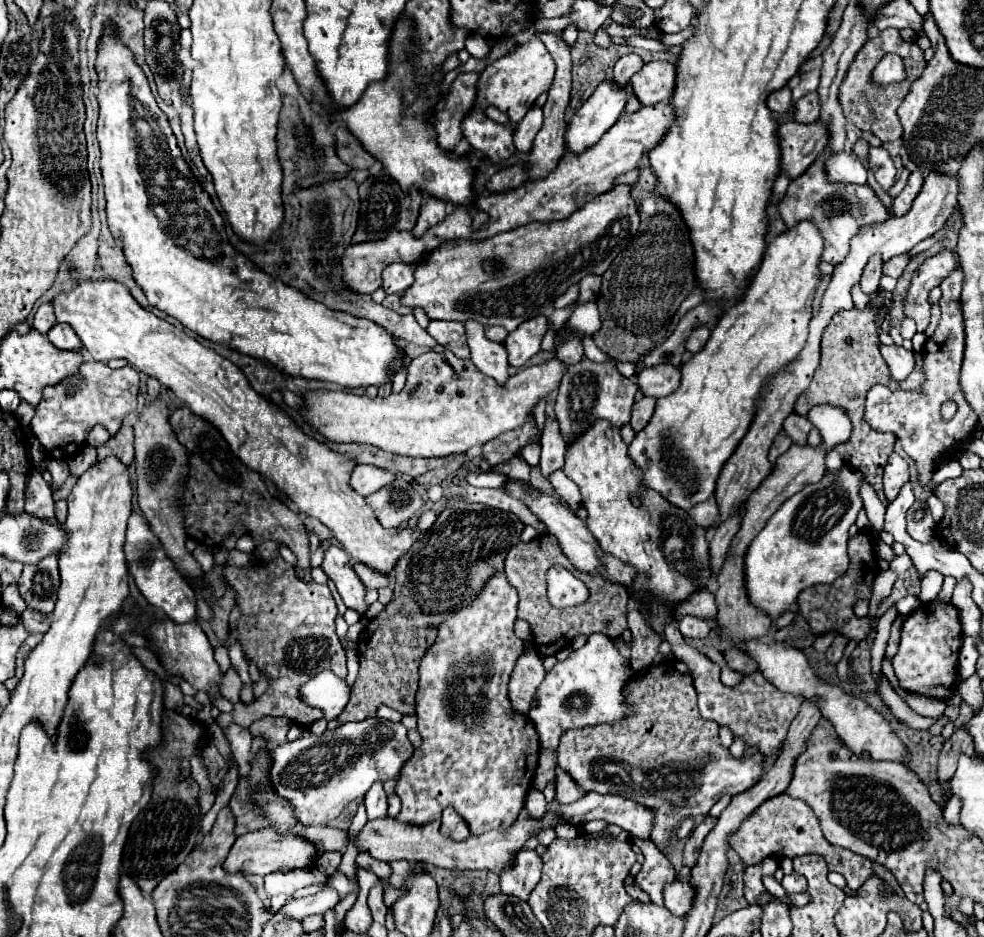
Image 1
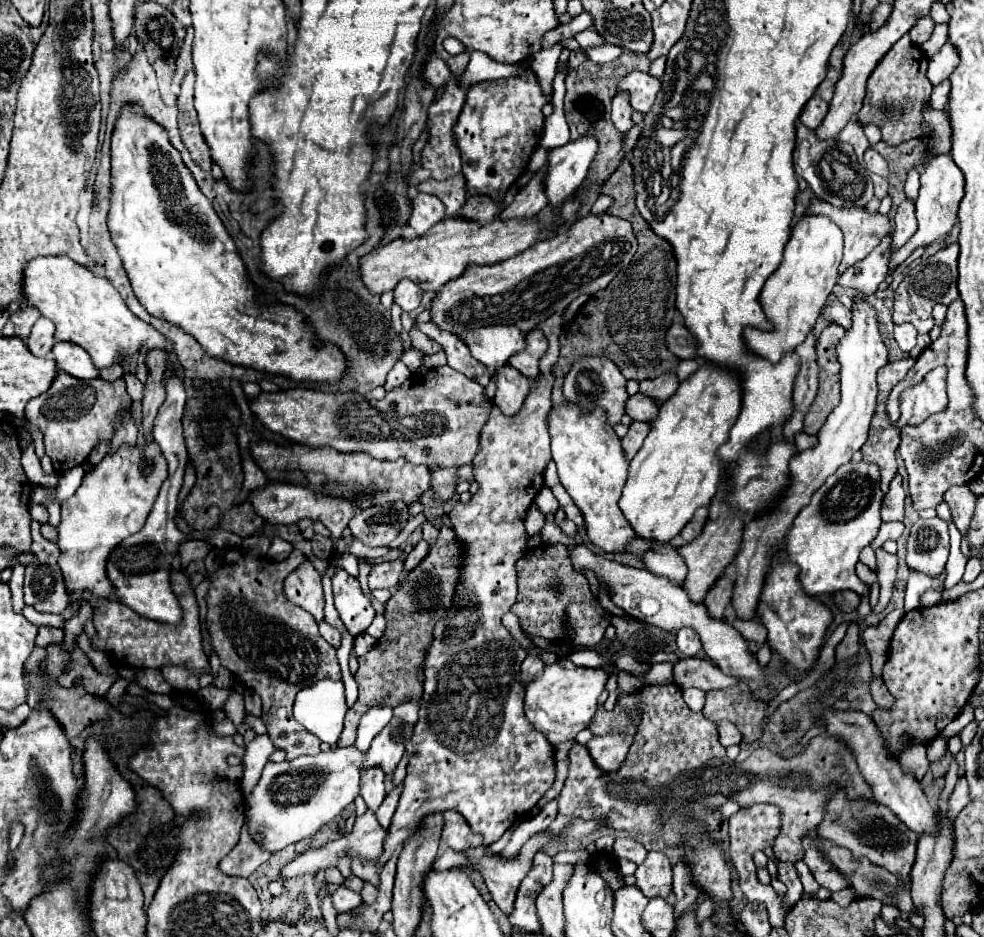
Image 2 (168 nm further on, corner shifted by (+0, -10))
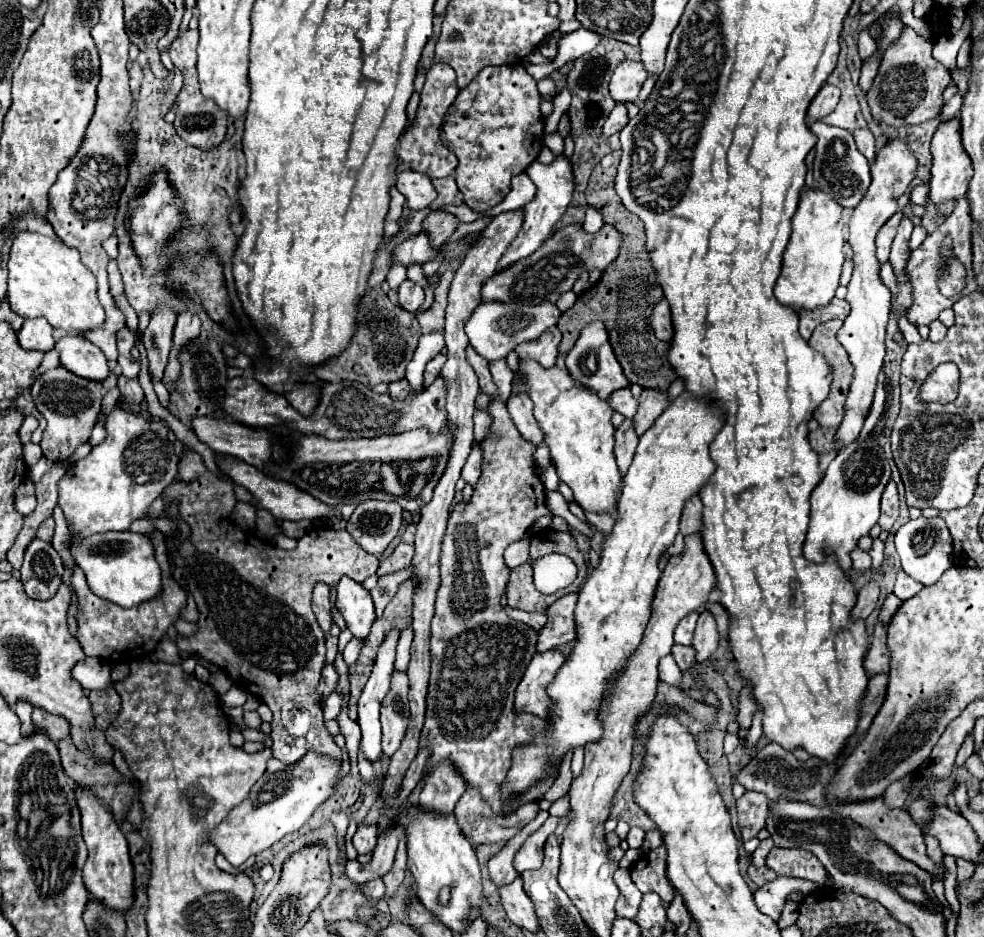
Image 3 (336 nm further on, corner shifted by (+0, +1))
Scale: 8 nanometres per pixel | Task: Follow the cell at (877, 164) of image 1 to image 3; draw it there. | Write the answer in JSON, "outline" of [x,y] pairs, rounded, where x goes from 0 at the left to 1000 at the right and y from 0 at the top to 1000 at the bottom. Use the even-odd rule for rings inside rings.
{"outline":[[[872,137],[868,143],[868,149],[870,149],[870,156],[872,160],[882,169],[882,173],[886,173],[890,169],[890,154],[888,154],[888,145],[882,137]]]}

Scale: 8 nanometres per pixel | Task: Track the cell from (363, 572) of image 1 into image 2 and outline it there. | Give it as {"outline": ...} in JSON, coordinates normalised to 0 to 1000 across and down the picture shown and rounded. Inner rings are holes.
{"outline":[[[388,599],[382,601],[374,614],[374,626],[380,629],[398,629],[404,624],[409,612],[409,599]]]}

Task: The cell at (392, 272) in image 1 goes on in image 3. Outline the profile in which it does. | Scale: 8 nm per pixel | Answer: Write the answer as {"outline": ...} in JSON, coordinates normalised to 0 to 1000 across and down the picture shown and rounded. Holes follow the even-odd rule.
{"outline":[[[417,299],[407,303],[407,307],[404,307],[404,324],[407,324],[407,329],[411,329],[413,333],[423,335],[425,329],[429,327],[429,322],[431,322],[429,305],[425,305],[425,303],[417,301]]]}

